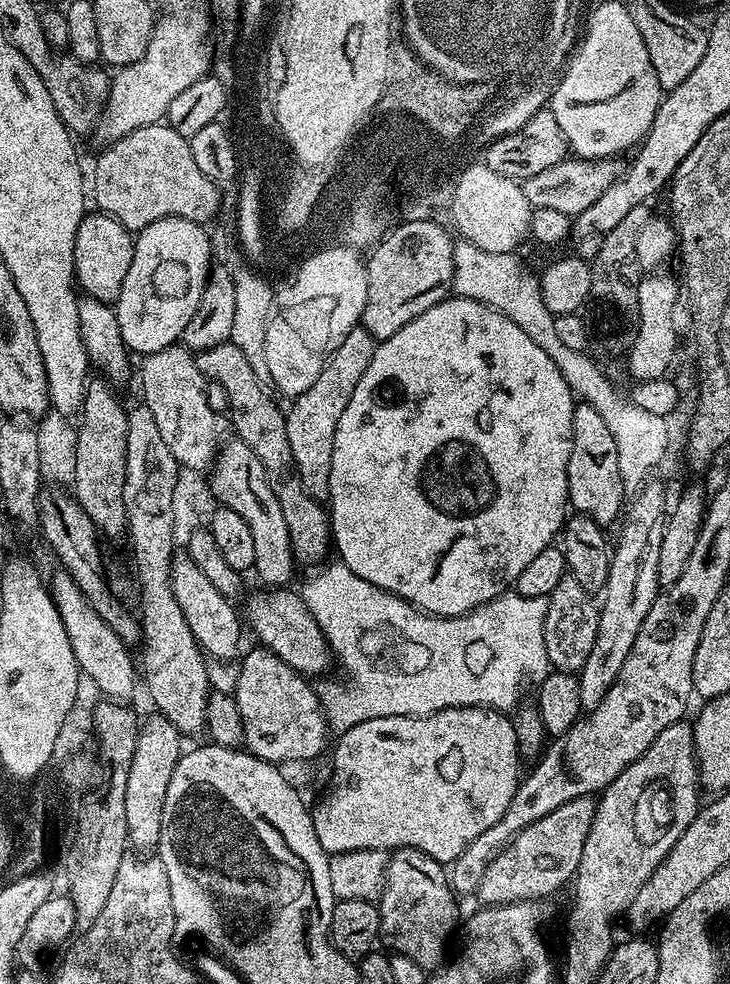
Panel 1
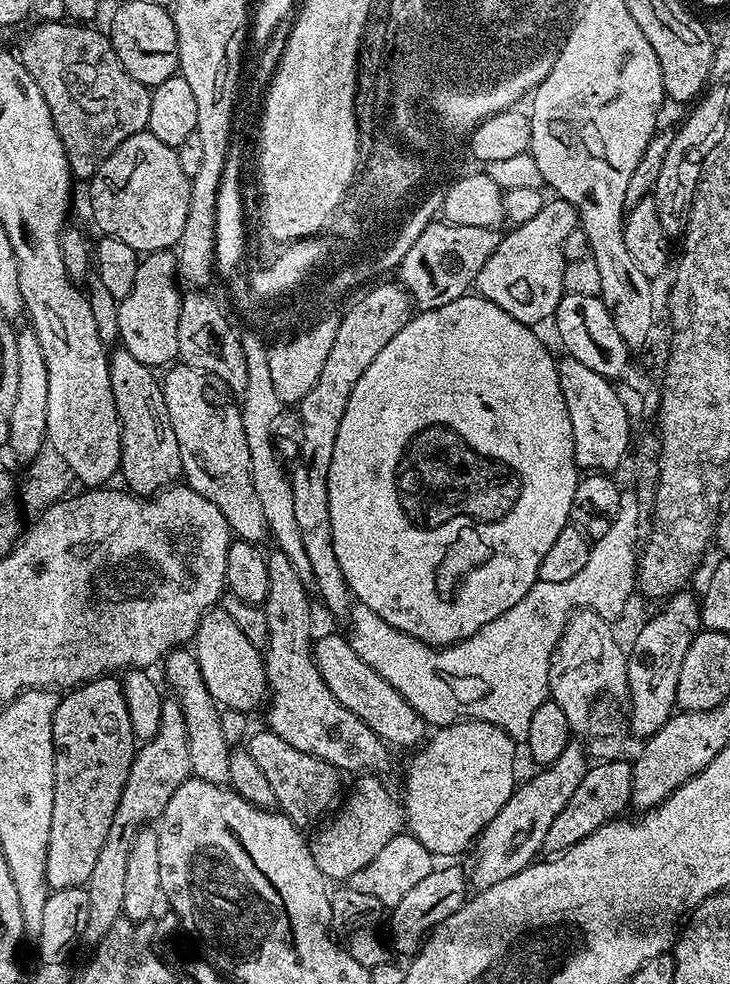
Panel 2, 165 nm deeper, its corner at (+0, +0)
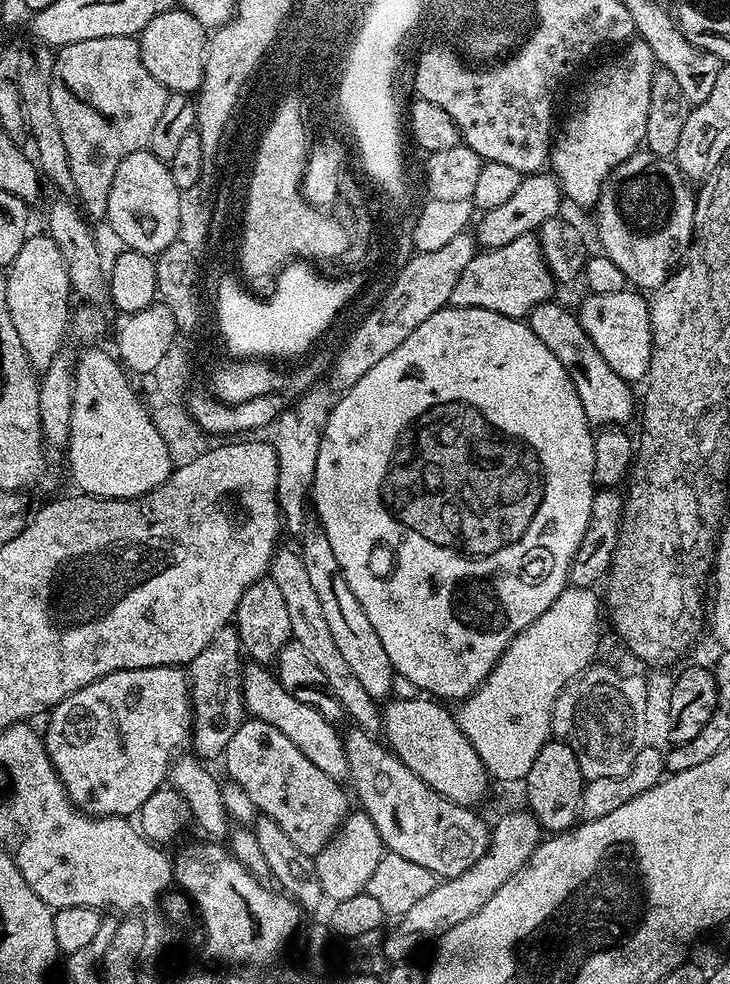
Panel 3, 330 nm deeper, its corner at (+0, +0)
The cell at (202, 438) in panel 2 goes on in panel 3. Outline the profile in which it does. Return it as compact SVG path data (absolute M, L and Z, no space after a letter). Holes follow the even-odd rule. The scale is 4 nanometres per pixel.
M277 547L272 553L272 561L268 563L266 576L276 583L282 598L286 601L286 610L290 614L292 639L302 645L302 650L306 650L306 658L310 658L310 662L315 662L318 670L322 670L328 689L344 708L344 716L352 719L352 722L363 732L379 733L382 728L381 705L374 698L370 698L370 694L366 694L362 682L358 682L351 667L338 651L338 645L330 635L324 611L308 577L306 562L302 562L299 551L295 547Z

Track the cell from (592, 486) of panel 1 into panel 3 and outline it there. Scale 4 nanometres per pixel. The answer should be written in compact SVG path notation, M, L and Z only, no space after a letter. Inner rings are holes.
M555 299L547 300L545 304L534 306L527 316L526 323L538 339L546 345L546 350L562 362L566 374L570 374L570 382L574 382L574 390L578 390L578 398L582 401L582 410L586 410L586 418L593 426L624 426L632 416L632 388L629 381L624 380L606 363L606 358L598 354L598 346L590 342L590 338L580 325L580 317Z

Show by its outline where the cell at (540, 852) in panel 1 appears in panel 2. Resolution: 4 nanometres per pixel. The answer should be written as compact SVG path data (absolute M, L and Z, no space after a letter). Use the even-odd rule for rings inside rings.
M617 758L607 762L596 762L589 767L586 778L582 778L582 786L578 786L578 790L574 790L570 802L566 802L566 806L562 809L562 814L558 814L558 818L554 818L554 823L550 825L550 834L546 834L546 842L544 848L549 853L559 854L565 852L570 846L574 846L578 842L582 842L582 838L586 838L590 834L594 834L594 830L598 830L609 820L615 820L621 815L620 812L626 809L632 803L632 766L627 759Z

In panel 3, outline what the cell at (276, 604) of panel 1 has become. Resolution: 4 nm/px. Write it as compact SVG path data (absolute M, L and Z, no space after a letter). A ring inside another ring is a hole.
M424 694L417 697L417 700L392 698L383 705L382 736L387 747L438 794L456 804L476 806L487 794L490 785L482 758L478 758L474 746L470 746L470 738L462 734L455 715L447 712L443 703Z

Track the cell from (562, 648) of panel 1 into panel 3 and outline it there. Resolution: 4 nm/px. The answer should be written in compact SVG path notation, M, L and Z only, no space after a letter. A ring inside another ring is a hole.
M593 662L580 675L568 681L558 694L552 711L552 736L561 740L570 750L574 750L574 758L578 758L578 766L582 770L585 781L594 778L618 778L634 766L634 758L638 758L638 750L648 743L648 688L640 676L623 676L615 672L608 664Z

